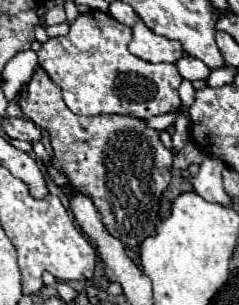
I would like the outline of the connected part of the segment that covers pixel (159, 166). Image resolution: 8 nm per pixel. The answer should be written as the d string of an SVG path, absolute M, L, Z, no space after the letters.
M35 68L31 82L27 84L27 92L19 94L19 106L23 114L33 120L41 130L49 132L49 140L53 146L55 162L61 170L65 170L67 178L71 178L77 190L83 190L93 198L95 208L103 216L103 224L107 230L119 238L127 248L139 246L143 238L155 232L159 224L159 200L163 190L169 186L171 180L171 160L173 152L163 146L159 140L159 132L149 128L145 120L133 116L119 116L119 114L97 114L97 116L77 116L73 114L67 104L63 102L61 88L47 76L43 68Z

